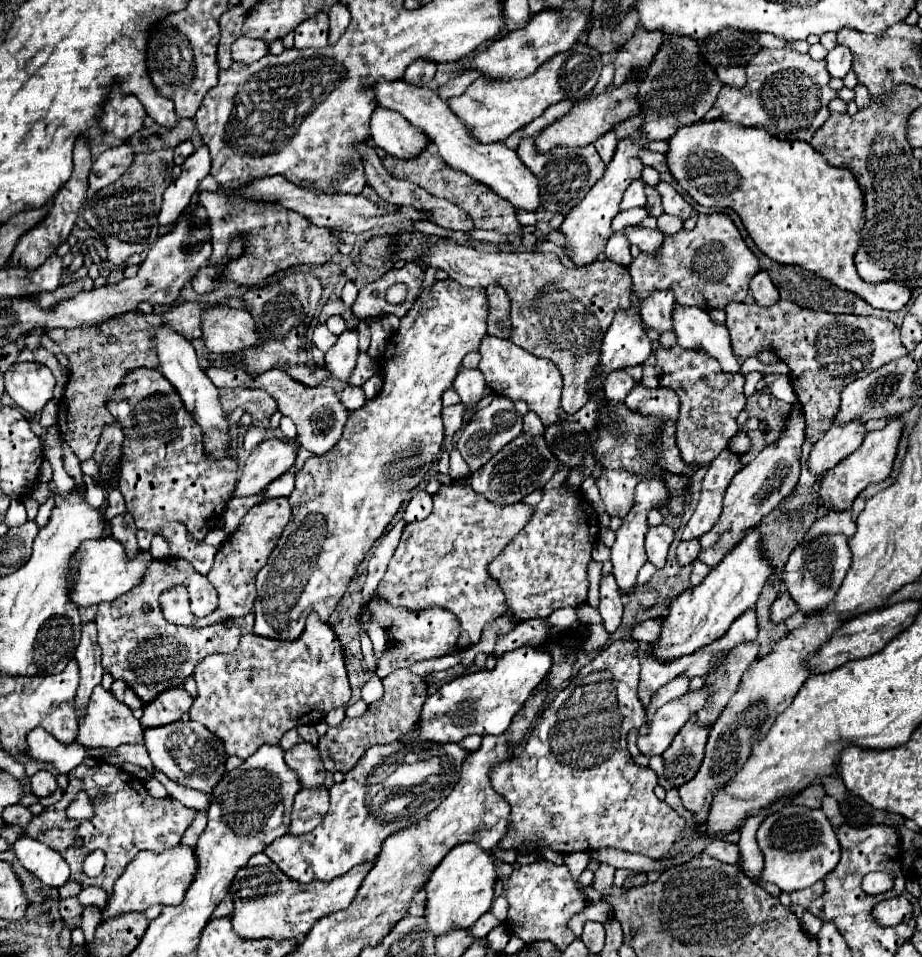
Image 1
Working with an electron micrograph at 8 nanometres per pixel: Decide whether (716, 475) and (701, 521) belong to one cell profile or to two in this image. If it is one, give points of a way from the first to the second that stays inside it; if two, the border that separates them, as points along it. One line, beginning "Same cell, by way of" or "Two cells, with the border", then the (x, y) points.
Same cell, by way of (716, 497)

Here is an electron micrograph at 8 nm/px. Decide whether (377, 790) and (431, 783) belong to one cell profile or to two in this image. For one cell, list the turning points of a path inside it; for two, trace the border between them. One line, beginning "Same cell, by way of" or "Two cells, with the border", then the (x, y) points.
Same cell, by way of (372, 792), (369, 803), (390, 807), (426, 790)

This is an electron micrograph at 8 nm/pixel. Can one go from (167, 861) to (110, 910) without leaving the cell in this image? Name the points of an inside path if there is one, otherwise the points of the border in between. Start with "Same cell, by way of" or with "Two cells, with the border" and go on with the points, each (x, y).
Same cell, by way of (131, 875)

